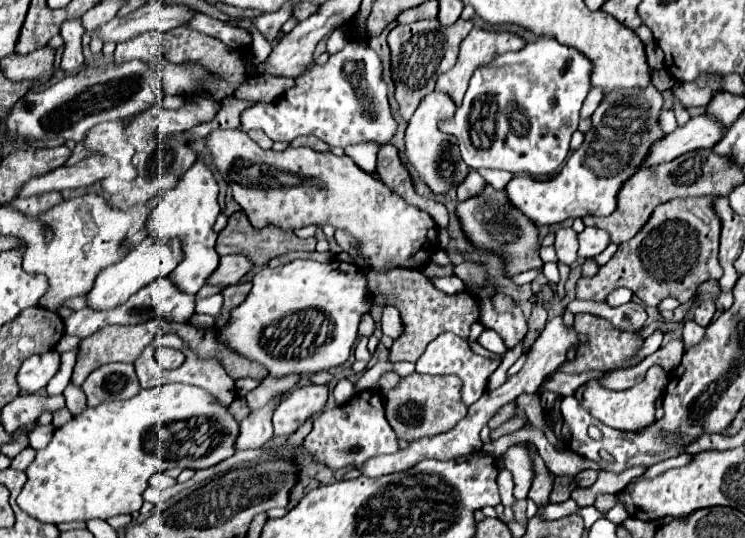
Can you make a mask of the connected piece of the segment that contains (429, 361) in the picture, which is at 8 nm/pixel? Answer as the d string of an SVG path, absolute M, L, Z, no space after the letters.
M439 334L429 346L427 350L423 352L423 356L417 360L415 364L415 370L419 374L457 374L461 380L463 380L463 390L461 390L461 396L463 396L463 402L467 404L473 404L475 400L481 398L481 394L487 390L487 382L489 382L489 376L497 370L499 366L499 358L483 358L483 356L477 356L473 354L473 350L469 348L467 342L461 342L459 336L455 334Z

